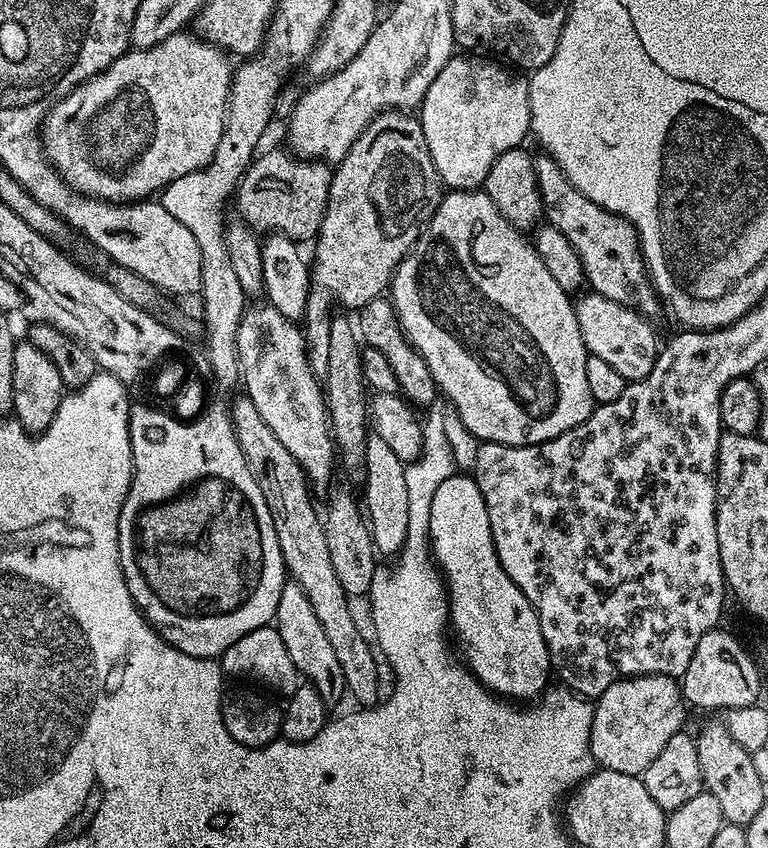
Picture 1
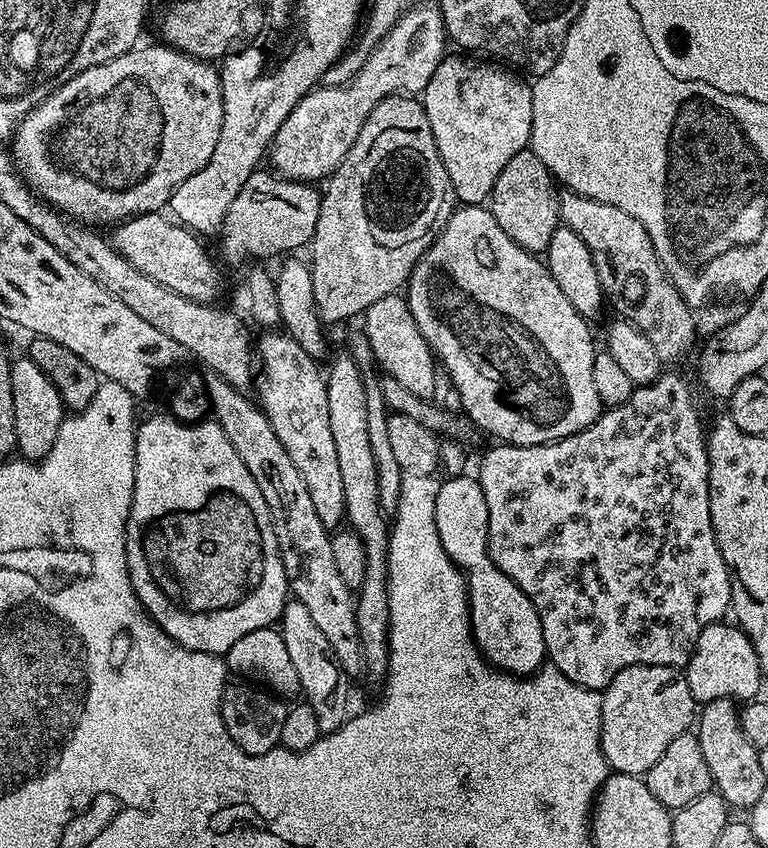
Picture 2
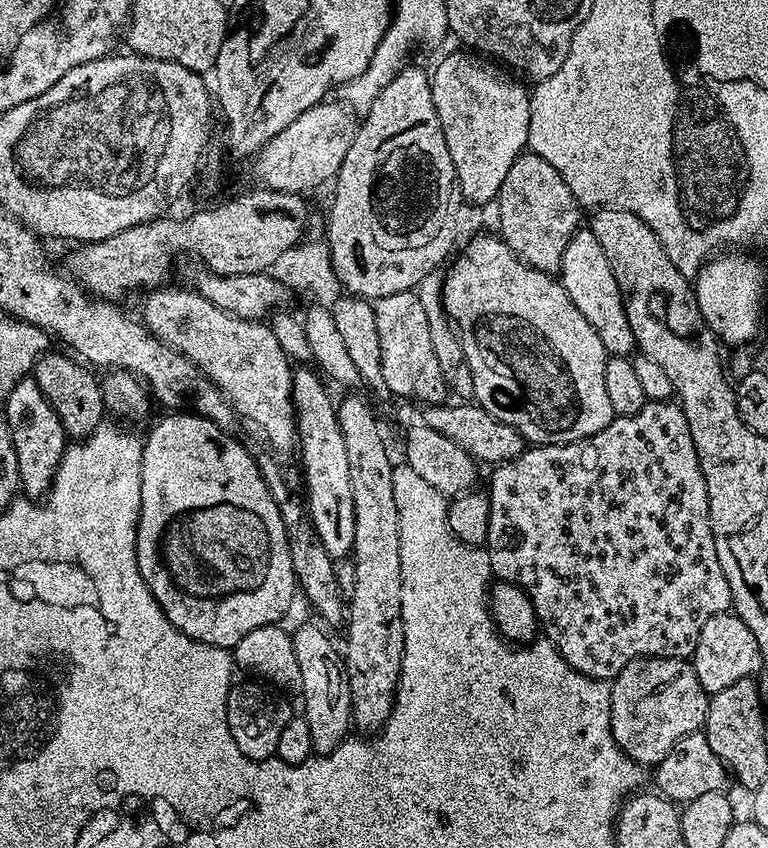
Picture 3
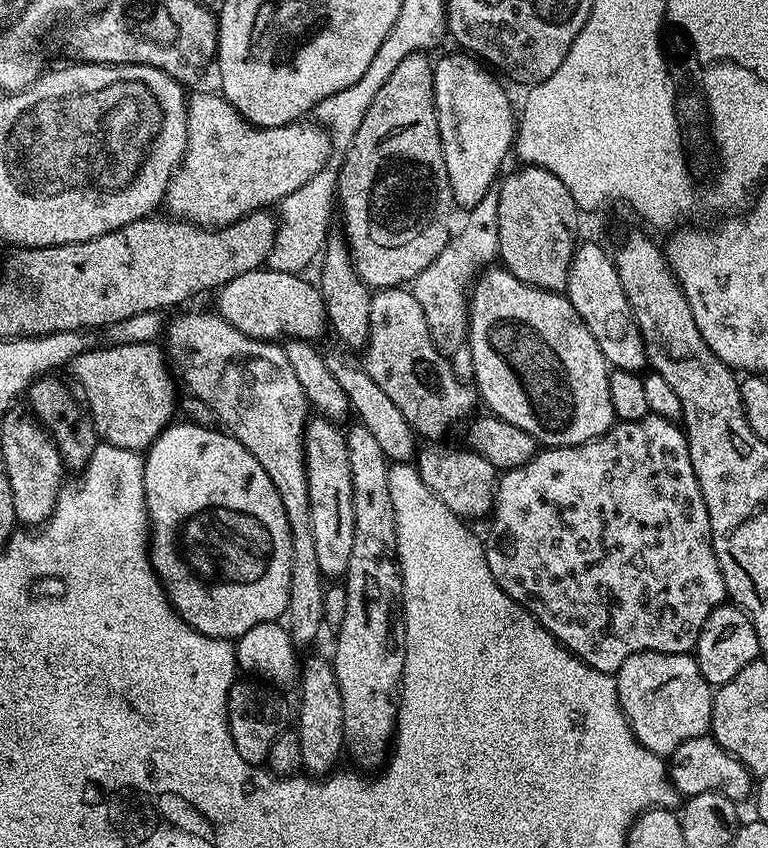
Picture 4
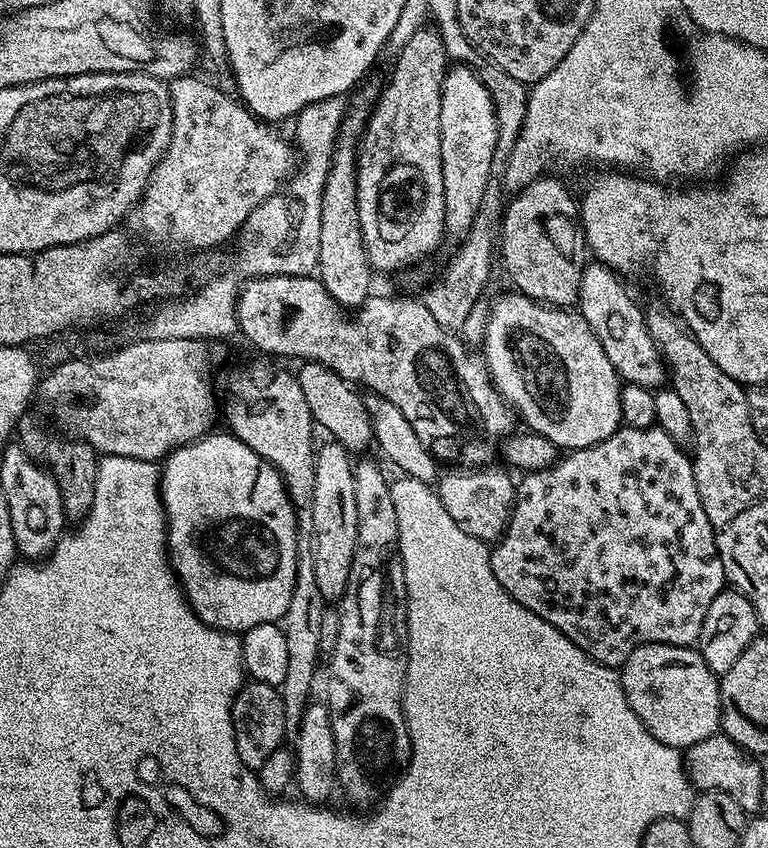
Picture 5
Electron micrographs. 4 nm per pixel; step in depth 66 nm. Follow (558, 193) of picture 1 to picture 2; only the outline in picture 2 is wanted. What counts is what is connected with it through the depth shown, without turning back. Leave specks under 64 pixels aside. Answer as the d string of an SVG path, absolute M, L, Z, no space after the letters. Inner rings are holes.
M567 190L561 191L559 197L563 227L574 230L574 234L586 242L607 303L610 308L612 304L615 315L627 320L637 330L644 332L646 338L650 338L661 362L680 360L692 347L695 349L694 310L685 302L682 294L678 294L674 282L670 282L654 250L650 234L646 234L646 226L642 226L634 214L618 210L618 206L610 206Z

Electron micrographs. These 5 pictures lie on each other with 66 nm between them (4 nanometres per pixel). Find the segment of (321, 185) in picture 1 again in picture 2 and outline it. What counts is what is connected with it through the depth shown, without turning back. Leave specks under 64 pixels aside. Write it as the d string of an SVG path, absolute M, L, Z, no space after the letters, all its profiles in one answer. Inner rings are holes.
M257 170L238 190L238 198L230 202L226 210L224 226L219 233L218 241L224 247L224 256L232 264L240 264L243 260L256 262L259 256L280 256L292 254L295 248L311 245L312 235L318 226L318 214L320 213L320 198L322 195L319 187L302 180L290 180L287 176L281 176L275 171Z

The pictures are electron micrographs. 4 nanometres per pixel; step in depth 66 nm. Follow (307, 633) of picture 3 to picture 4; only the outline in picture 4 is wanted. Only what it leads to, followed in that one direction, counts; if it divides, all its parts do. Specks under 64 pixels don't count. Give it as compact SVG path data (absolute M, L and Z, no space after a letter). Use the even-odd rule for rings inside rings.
M326 655L312 656L302 664L300 688L300 717L294 731L302 742L303 771L316 778L323 778L337 767L340 755L345 755L344 727L342 726L342 694L338 690L336 670ZM304 680L304 681L303 681ZM336 764L336 765L335 765Z

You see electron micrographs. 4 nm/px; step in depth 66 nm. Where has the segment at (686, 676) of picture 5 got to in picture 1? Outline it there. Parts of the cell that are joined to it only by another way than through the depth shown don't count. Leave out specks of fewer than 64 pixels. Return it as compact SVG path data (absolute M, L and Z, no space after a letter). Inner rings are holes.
M630 676L614 682L594 700L590 726L593 761L618 774L643 777L662 746L685 727L684 708L682 684L675 676Z

